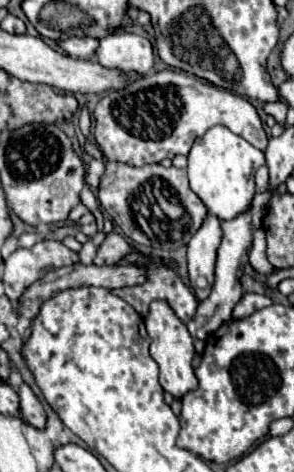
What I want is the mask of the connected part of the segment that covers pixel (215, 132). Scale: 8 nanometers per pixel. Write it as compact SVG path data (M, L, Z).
M217 125L209 129L201 139L197 139L189 153L189 185L205 203L211 215L219 219L233 219L249 207L255 195L255 171L263 163L265 155L259 149L223 125Z

